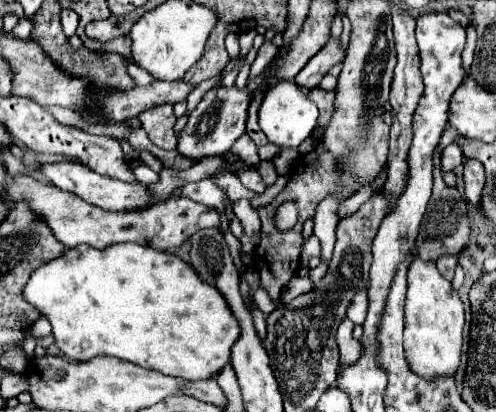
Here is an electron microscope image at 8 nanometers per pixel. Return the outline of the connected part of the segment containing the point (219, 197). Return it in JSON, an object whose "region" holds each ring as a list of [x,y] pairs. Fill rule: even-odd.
{"region":[[[210,178],[208,180],[186,184],[182,188],[182,196],[184,198],[190,198],[190,200],[194,200],[198,204],[204,204],[204,206],[208,206],[212,210],[216,210],[220,214],[220,226],[218,226],[218,230],[222,234],[228,230],[228,218],[226,218],[226,202],[228,202],[228,196]]]}

